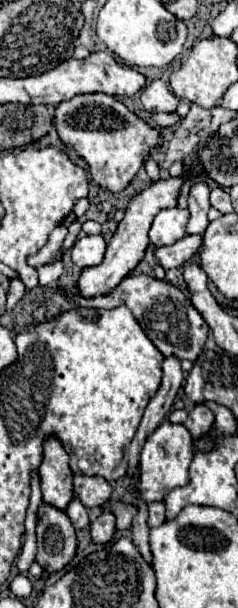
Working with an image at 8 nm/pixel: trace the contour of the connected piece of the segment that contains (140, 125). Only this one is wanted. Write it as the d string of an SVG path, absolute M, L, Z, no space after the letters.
M79 94L59 102L55 106L55 128L61 142L87 162L93 182L113 194L125 190L143 166L143 158L163 144L159 130L109 94Z

